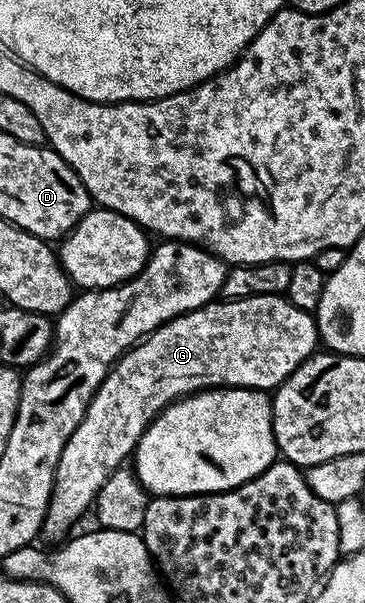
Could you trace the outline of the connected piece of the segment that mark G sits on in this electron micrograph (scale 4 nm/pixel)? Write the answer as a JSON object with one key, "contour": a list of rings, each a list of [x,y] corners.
{"contour":[[[278,293],[237,301],[217,299],[201,309],[184,313],[173,321],[159,325],[117,359],[104,376],[104,382],[96,388],[96,394],[86,407],[82,423],[78,423],[74,435],[66,439],[66,447],[62,447],[62,455],[58,459],[50,503],[44,516],[43,540],[60,543],[73,532],[71,529],[75,527],[76,520],[87,509],[89,512],[93,508],[98,491],[102,491],[102,483],[106,483],[112,472],[127,462],[124,461],[127,457],[129,460],[135,454],[136,444],[142,439],[148,424],[172,402],[189,397],[191,393],[203,393],[206,389],[275,391],[317,349],[315,316],[294,307],[287,296]]]}

